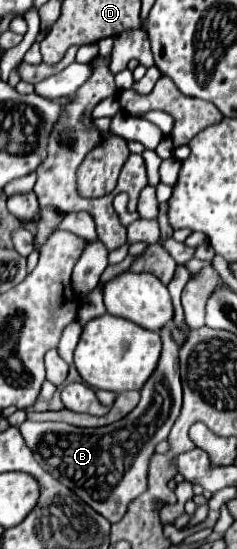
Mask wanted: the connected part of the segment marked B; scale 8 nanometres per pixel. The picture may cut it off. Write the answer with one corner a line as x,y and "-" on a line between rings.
168,326
164,330
160,330
160,336
162,336
162,356
160,356
158,368
148,378
146,386
140,390
142,398
140,398
138,406
126,418
122,418
122,420
118,420
110,426
100,426
100,428
78,428
78,426
70,426
70,424
64,424
64,422
28,422
28,420
20,426
20,432
22,432
28,448
32,448
34,456
38,458
38,464
46,472
50,472
56,480
60,480
62,484
72,488
92,508
94,508
94,502
96,502
96,512
106,516
110,522
114,522
114,520
120,522
124,512
126,512
128,502
134,500
136,496
140,496
142,492
146,492
148,466
150,466
150,458
156,452
156,444
168,438
170,428
172,428
172,424
176,422
176,418
180,416
180,410
182,410
178,346
174,346
174,340
170,338
170,328

